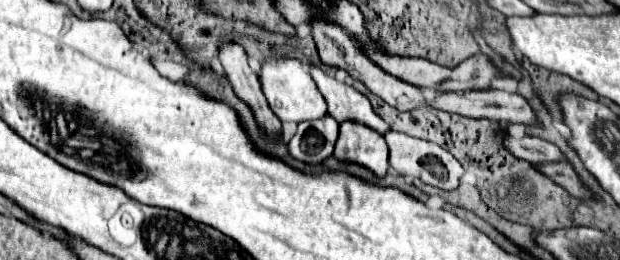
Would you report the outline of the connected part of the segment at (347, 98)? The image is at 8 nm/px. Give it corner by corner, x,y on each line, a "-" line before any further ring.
309,66
309,70
317,88
321,90
323,98
329,104
329,114
337,120
337,124
343,124
347,120
357,122
379,132
381,136
385,136
391,130
389,124
373,112
369,100
363,94
359,94
355,88
347,86
345,82
339,82
337,78
331,78
327,72
323,72
317,66

